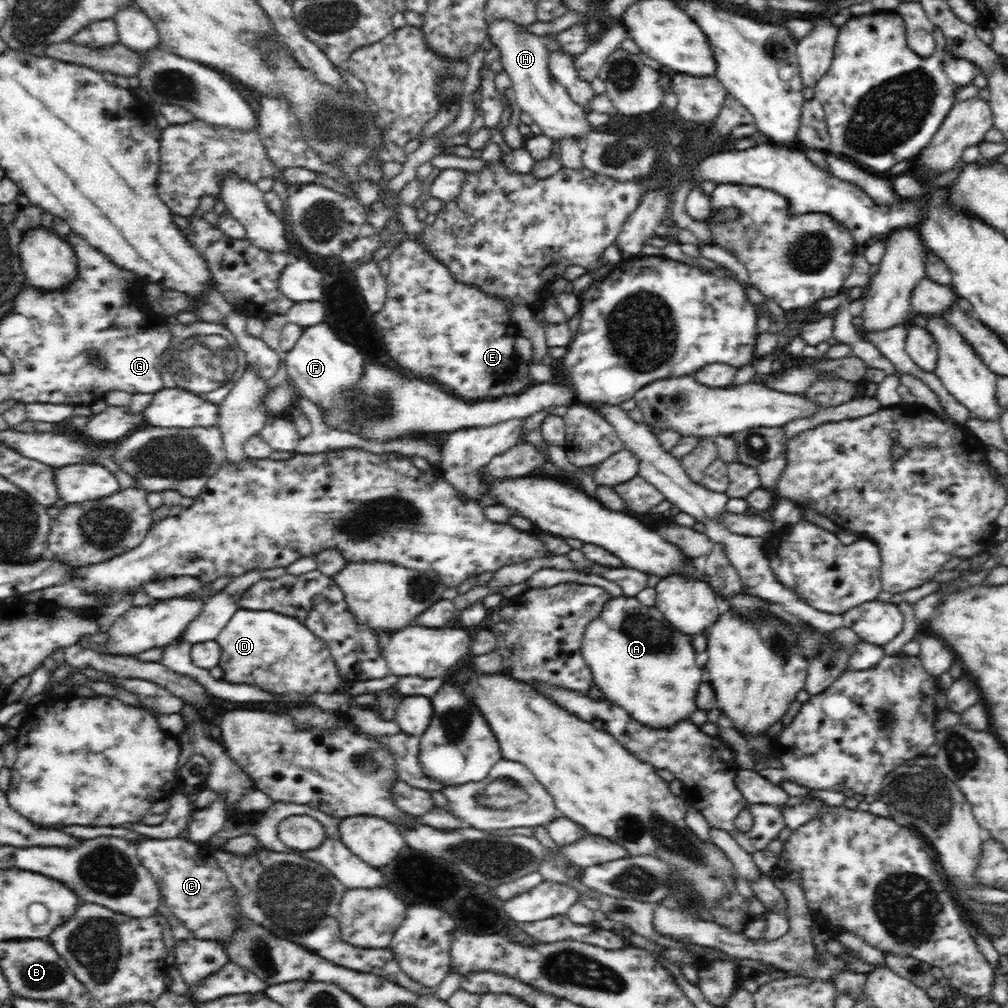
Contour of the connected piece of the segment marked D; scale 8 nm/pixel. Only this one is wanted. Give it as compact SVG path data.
M238 609L215 641L221 649L218 670L222 670L222 682L249 684L277 696L282 702L305 704L310 694L336 693L353 681L348 673L338 670L328 643L292 615L273 610Z

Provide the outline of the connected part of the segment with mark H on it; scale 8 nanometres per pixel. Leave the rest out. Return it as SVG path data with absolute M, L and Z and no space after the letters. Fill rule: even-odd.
M492 16L487 25L487 35L492 38L499 51L499 60L512 78L512 88L516 92L517 104L528 112L534 123L538 124L541 133L556 144L564 138L586 138L594 127L586 119L586 112L578 106L568 91L558 83L550 73L548 57L551 54L546 48L542 36L533 34L528 26L514 23L510 19L497 19Z

